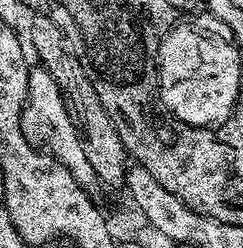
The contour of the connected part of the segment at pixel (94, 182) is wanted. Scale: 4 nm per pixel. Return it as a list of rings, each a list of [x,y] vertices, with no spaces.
[[[36,66],[28,74],[28,103],[25,104],[20,115],[22,134],[30,141],[33,148],[52,156],[70,174],[74,174],[74,182],[82,186],[89,194],[95,193],[95,188],[101,187],[100,177],[94,174],[94,166],[90,166],[90,158],[86,158],[84,139],[80,137],[80,130],[73,113],[64,100],[58,82],[43,67]]]

